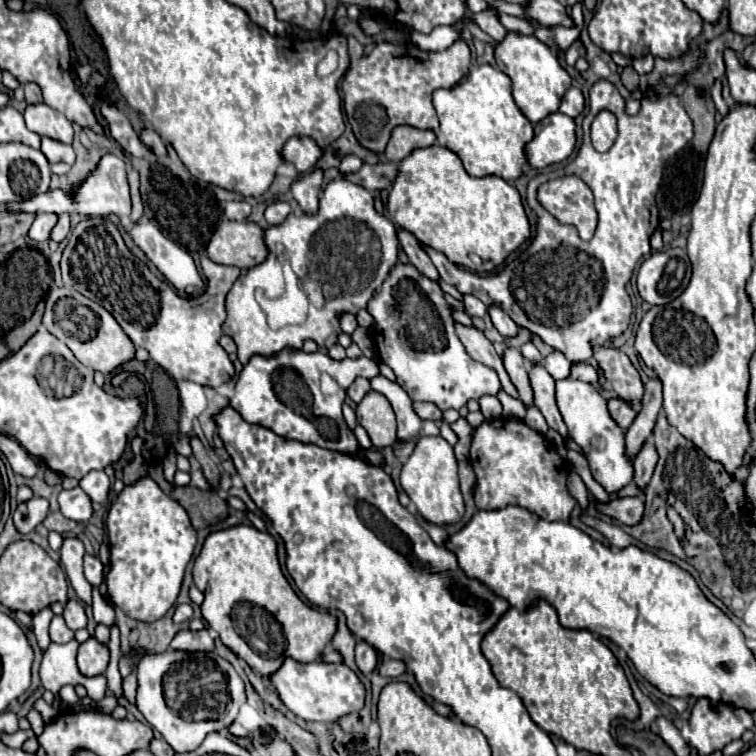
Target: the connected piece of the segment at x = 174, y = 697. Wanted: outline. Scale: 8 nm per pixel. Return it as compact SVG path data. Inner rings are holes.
M164 651L144 655L136 669L138 689L136 707L144 719L170 743L176 753L188 753L202 745L208 733L220 731L238 715L240 705L246 701L244 681L236 669L222 659L216 651L186 653L186 651ZM178 715L212 715L212 719L186 721Z

